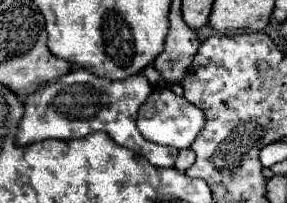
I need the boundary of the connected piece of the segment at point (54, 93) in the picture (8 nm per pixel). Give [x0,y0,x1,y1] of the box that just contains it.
[16,68,178,166]

